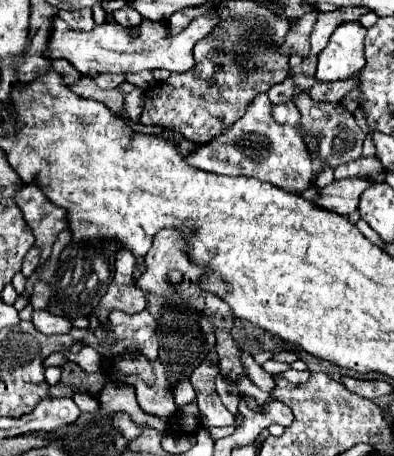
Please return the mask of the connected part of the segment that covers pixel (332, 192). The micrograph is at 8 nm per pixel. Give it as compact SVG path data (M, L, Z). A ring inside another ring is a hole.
M364 178L336 180L330 186L320 190L320 198L316 200L316 204L330 212L348 216L358 208L360 194L370 186L372 186L372 180L364 180Z

